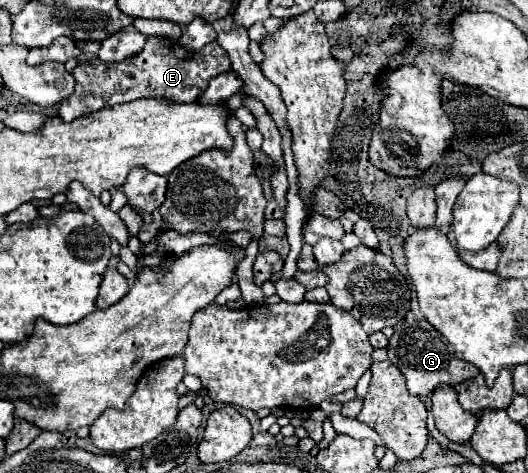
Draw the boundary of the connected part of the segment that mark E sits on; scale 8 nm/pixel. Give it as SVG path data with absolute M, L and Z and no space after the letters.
M148 37L144 53L140 57L120 61L120 65L104 65L104 61L100 59L92 59L78 65L72 73L76 79L74 93L58 105L60 119L72 121L90 115L98 109L112 107L116 103L136 101L142 97L192 103L208 87L208 77L212 79L230 69L230 61L216 41L204 45L200 51L186 51L178 47L180 45L176 41L170 41L166 37Z

